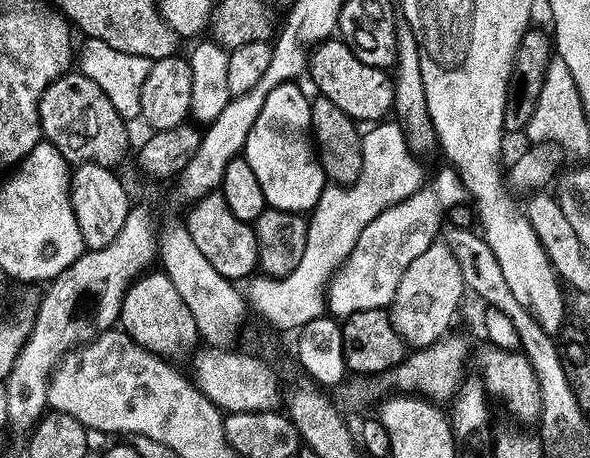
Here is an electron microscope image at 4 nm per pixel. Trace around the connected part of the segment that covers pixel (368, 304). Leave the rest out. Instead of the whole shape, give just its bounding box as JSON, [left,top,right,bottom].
[326,166,468,318]

